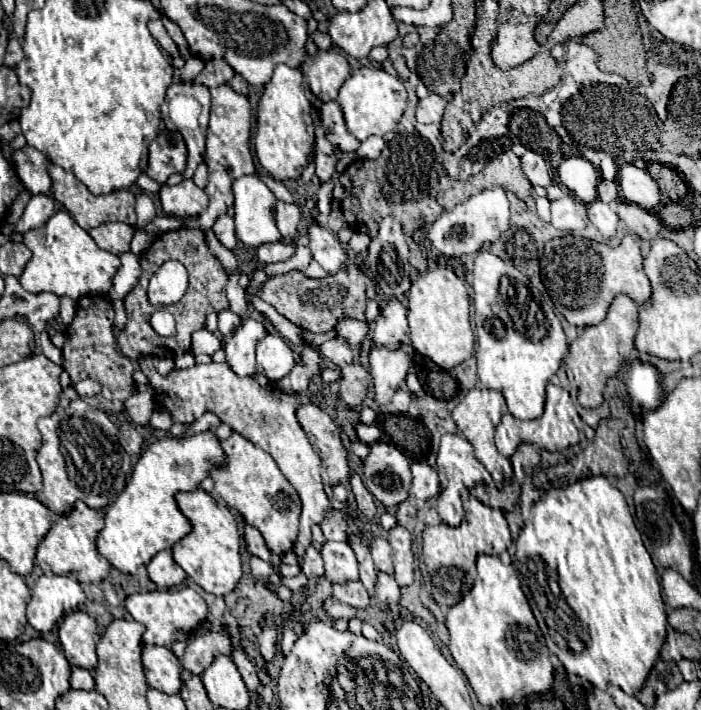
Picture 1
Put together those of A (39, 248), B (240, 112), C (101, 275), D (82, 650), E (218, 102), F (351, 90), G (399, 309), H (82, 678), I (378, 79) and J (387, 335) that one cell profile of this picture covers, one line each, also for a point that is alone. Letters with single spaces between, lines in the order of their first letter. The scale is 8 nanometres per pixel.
A C
B E
D
F I
G J
H

